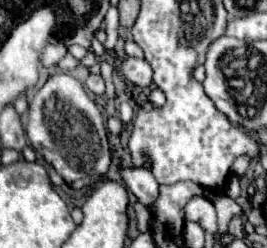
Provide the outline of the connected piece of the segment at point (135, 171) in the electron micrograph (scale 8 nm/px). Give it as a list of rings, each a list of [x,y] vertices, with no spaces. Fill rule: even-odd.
[[[128,168],[128,170],[122,170],[122,180],[126,188],[138,198],[138,202],[144,204],[148,210],[152,210],[158,196],[156,178],[144,168]]]

